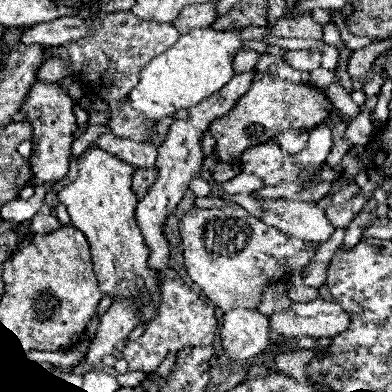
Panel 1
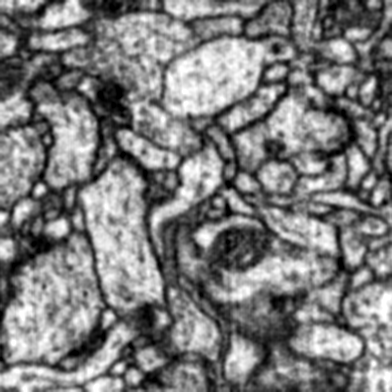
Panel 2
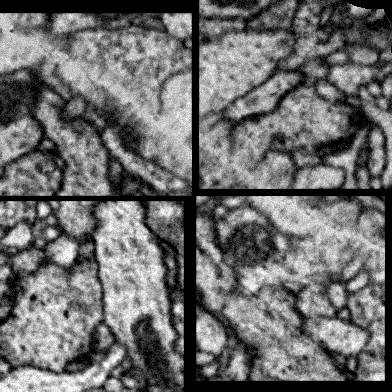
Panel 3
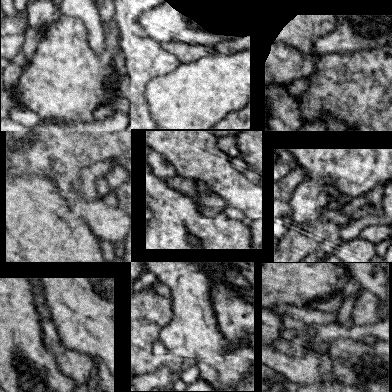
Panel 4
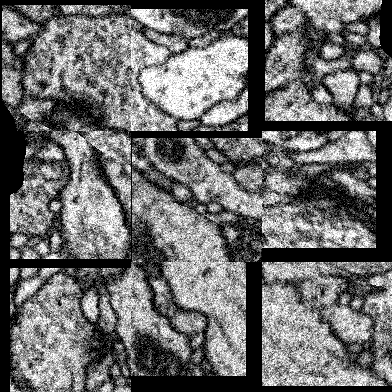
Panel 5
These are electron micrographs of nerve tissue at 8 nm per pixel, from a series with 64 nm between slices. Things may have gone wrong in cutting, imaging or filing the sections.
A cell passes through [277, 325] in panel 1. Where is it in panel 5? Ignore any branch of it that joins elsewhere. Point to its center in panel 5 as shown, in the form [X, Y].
[354, 326]

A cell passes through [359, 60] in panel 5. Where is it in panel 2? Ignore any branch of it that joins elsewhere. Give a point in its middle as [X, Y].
[337, 50]

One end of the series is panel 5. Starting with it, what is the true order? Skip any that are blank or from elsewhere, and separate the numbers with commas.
5, 4, 3, 2, 1

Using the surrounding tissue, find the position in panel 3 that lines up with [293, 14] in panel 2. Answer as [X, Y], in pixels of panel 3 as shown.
[300, 11]

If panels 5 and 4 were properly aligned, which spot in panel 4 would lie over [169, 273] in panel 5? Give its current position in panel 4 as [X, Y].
[52, 313]

